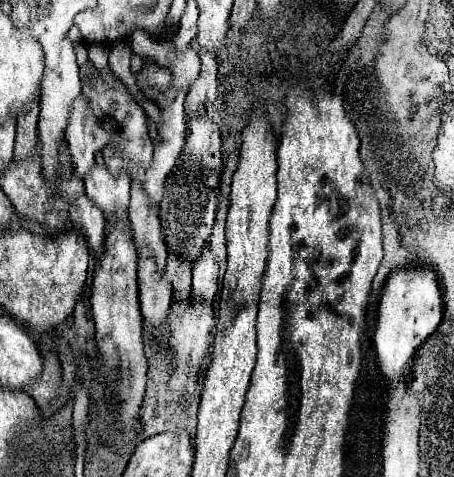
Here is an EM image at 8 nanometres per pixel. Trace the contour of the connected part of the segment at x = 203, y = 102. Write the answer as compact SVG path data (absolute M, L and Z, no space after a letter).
M199 50L199 56L201 72L187 94L187 106L191 110L205 110L209 114L209 104L213 104L213 100L217 98L217 56L209 54L207 50Z

